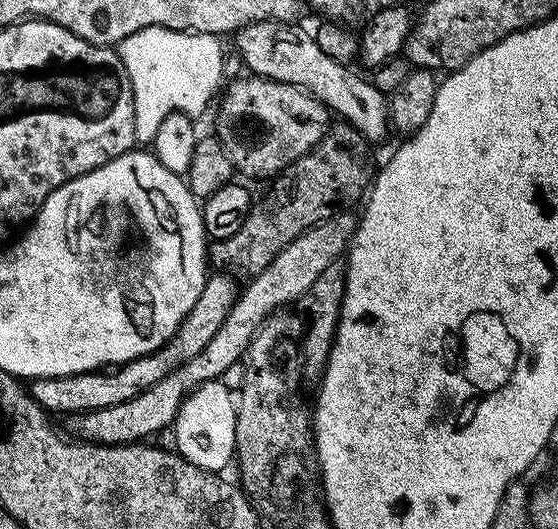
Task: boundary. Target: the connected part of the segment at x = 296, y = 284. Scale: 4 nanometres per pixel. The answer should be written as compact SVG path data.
M339 211L326 221L306 229L292 243L283 247L272 259L272 263L264 271L253 274L249 278L250 286L237 294L231 305L224 323L220 323L220 331L212 335L208 347L200 351L200 355L192 355L192 359L184 361L176 370L172 371L160 383L152 383L148 391L136 395L136 399L128 399L124 403L116 403L112 407L91 409L79 416L78 429L85 440L90 443L103 445L129 445L150 439L153 433L161 429L169 430L174 423L174 416L178 413L182 401L187 393L193 393L205 381L216 381L225 378L225 373L234 364L241 362L246 356L246 348L254 332L266 322L272 313L279 312L281 307L297 302L298 298L320 279L320 271L328 267L328 263L339 260L347 252L348 246L354 239L354 230L358 227L359 218L350 211Z

